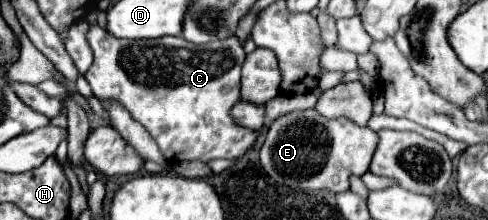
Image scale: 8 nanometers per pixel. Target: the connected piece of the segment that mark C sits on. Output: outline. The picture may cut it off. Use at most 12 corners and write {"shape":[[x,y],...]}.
{"shape":[[87,34],[85,72],[169,162],[241,158],[237,36]]}

